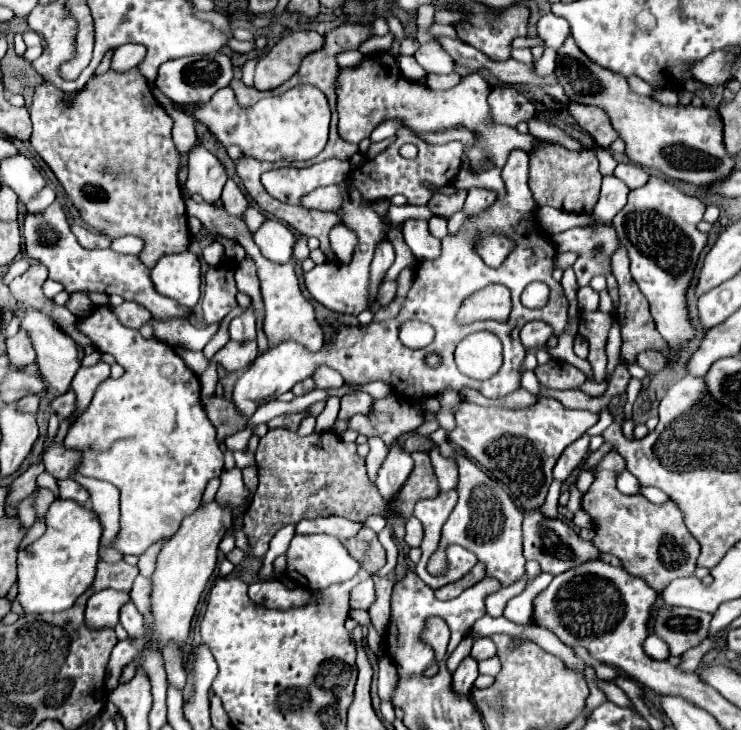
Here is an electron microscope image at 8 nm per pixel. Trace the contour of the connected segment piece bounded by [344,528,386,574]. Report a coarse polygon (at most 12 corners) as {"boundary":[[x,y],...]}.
{"boundary":[[362,528],[344,546],[368,574],[386,564],[386,550],[376,532]]}

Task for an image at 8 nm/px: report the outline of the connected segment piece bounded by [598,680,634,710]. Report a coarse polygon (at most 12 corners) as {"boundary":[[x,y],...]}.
{"boundary":[[598,680],[598,686],[606,692],[608,700],[632,708],[630,698],[612,682]]}

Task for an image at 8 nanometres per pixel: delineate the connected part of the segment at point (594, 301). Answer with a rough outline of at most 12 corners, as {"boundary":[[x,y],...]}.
{"boundary":[[580,288],[580,312],[598,310],[598,292]]}

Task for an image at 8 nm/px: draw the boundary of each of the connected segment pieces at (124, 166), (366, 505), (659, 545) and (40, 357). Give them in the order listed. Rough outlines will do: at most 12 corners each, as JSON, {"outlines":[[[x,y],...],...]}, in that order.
{"outlines":[[[138,66],[66,100],[30,144],[88,226],[188,250],[174,122]],[[270,428],[244,514],[250,556],[280,528],[342,516],[408,520],[438,496],[428,452],[392,500],[356,442]],[[608,452],[582,508],[592,542],[662,592],[694,574],[700,546],[672,500],[616,488]],[[28,308],[30,332],[44,382],[70,390],[84,350],[44,312]]]}

